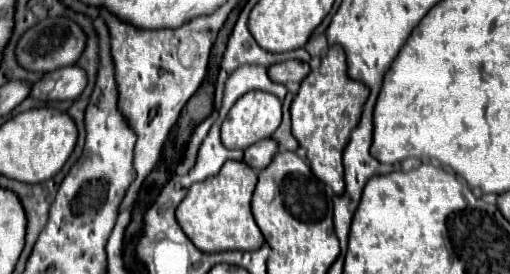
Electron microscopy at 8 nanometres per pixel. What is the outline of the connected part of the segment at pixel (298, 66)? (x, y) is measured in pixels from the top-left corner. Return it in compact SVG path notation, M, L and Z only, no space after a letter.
M286 60L268 68L268 76L278 84L285 84L287 93L292 93L294 97L301 82L308 76L308 72L310 72L310 64L300 60Z

